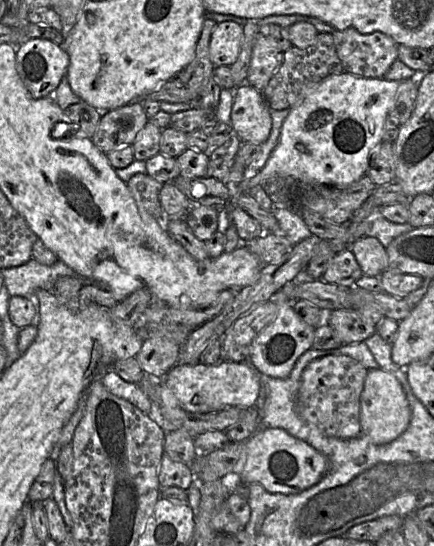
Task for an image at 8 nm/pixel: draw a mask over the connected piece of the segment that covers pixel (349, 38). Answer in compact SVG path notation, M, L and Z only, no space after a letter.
M353 27L332 32L344 72L382 78L398 59L398 44L383 32L362 34Z

